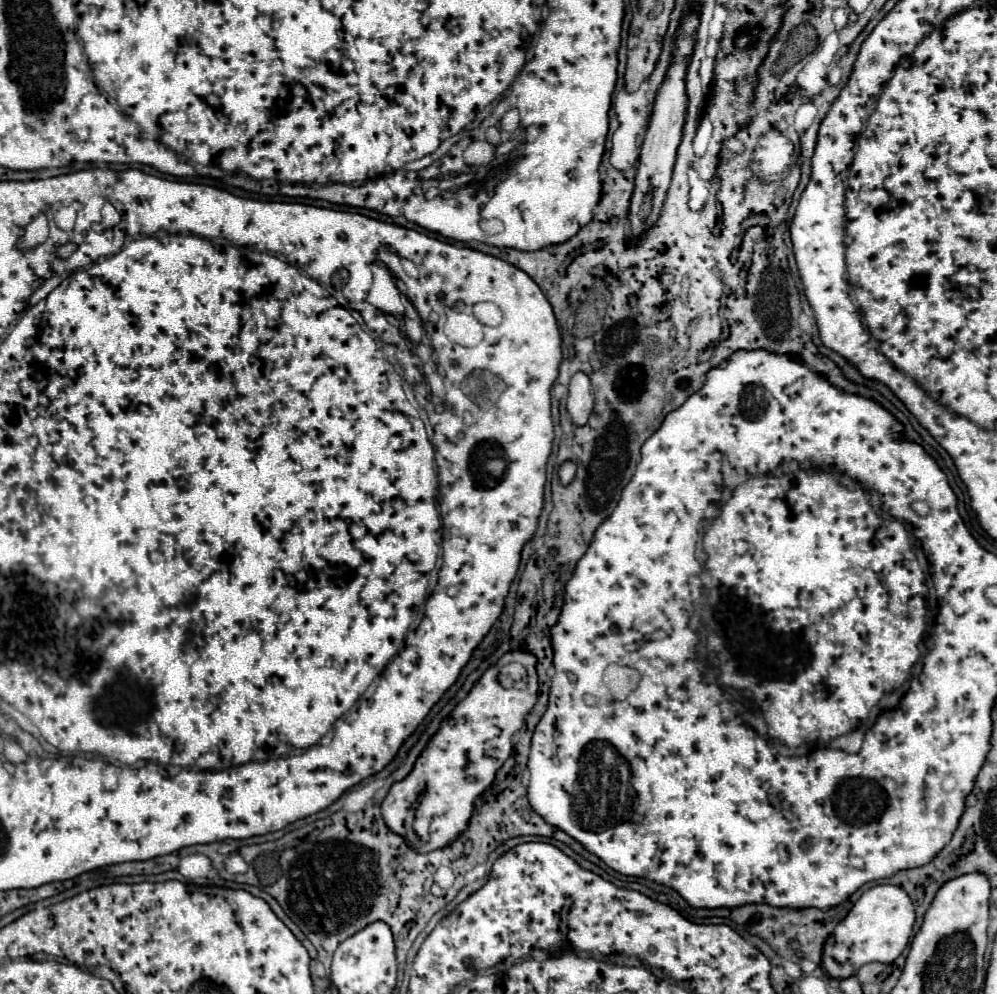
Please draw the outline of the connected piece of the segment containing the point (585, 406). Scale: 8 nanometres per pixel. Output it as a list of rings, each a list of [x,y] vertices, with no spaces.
[[[577,372],[569,382],[569,398],[567,398],[567,410],[573,416],[573,422],[583,426],[591,412],[593,412],[593,392],[589,376],[583,372]]]

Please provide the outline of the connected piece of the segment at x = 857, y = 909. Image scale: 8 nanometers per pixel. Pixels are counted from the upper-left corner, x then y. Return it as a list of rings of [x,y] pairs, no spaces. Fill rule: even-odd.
[[[889,884],[873,886],[861,894],[847,918],[833,930],[831,938],[827,940],[827,954],[837,964],[849,962],[855,968],[861,968],[867,962],[893,962],[907,948],[913,924],[915,910],[905,890]]]

